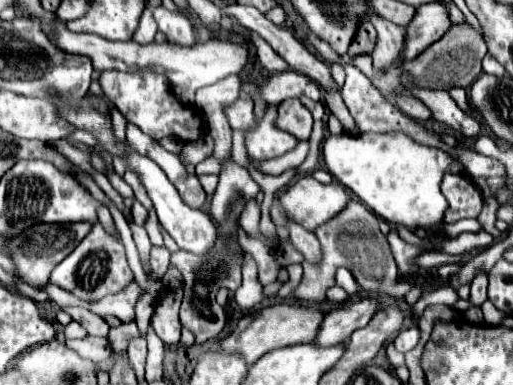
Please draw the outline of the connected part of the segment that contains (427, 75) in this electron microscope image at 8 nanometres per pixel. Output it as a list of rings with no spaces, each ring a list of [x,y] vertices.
[[[469,24],[453,26],[443,34],[441,40],[437,40],[427,50],[423,50],[415,60],[405,62],[401,66],[401,72],[407,72],[411,80],[423,88],[445,88],[445,90],[451,90],[455,86],[467,88],[479,78],[481,60],[485,54],[487,54],[487,46],[477,30],[473,30]]]

